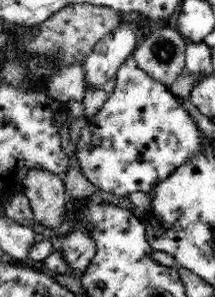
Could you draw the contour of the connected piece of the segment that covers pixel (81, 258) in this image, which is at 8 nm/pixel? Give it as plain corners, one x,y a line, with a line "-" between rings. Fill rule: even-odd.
79,230
78,233
69,233
65,238
59,236
47,237
53,245
54,249
61,251
65,261
69,263
71,274
75,272
83,272
95,256
95,241
91,240
88,232

